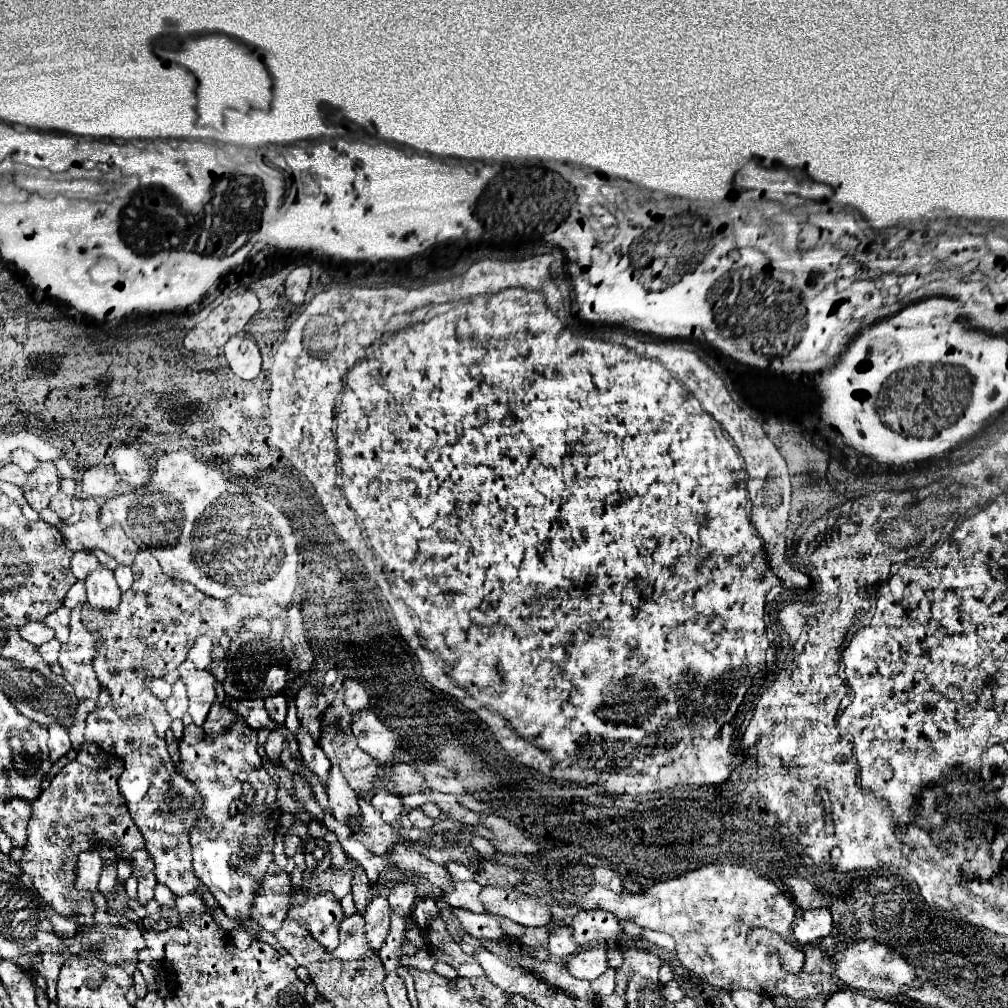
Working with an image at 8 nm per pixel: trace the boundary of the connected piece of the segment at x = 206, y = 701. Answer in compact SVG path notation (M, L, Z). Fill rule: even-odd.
M188 660L178 670L188 690L188 714L196 726L202 726L212 702L216 700L216 678L208 670L196 670Z

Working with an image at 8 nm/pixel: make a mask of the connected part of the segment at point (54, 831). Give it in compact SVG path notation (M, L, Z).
M82 744L76 760L68 762L56 778L52 778L50 788L46 788L40 798L32 804L32 818L28 822L28 844L20 858L20 868L32 878L34 888L60 916L76 916L77 928L93 927L94 900L90 890L76 890L76 868L78 854L86 850L96 850L108 846L116 850L118 858L134 868L138 878L138 904L146 906L154 898L154 886L158 884L154 874L154 860L146 850L144 836L132 822L124 796L118 790L118 778L124 770L124 762L116 756Z

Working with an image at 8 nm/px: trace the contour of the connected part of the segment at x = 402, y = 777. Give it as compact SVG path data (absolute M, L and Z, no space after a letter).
M394 764L388 772L388 778L394 786L394 792L398 796L404 796L406 812L410 812L412 808L422 806L424 802L428 802L432 798L430 796L430 786L408 764Z

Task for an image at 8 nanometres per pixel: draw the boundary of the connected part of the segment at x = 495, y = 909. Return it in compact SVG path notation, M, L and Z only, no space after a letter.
M482 888L480 902L492 914L506 916L522 926L546 926L550 916L548 910L522 892L516 890L502 890L502 888Z

